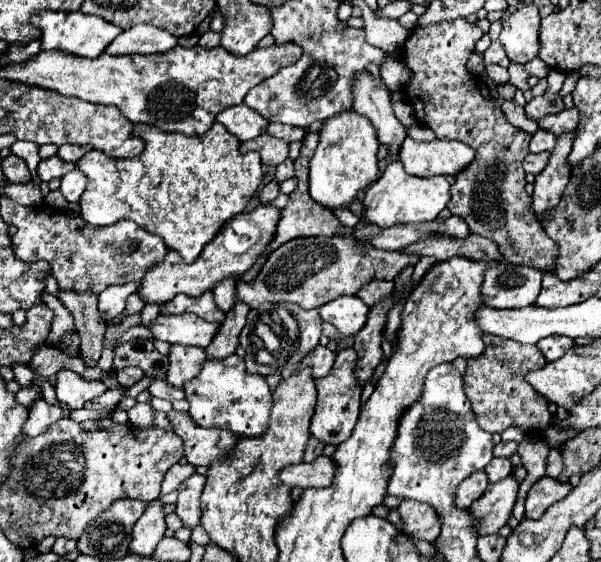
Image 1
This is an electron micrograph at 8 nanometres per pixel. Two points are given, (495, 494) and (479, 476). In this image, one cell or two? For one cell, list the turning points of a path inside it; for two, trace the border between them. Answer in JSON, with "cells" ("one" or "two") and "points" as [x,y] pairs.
{"cells":"two","points":[[469,509],[470,505],[472,505],[472,503],[475,503],[484,494],[484,491],[486,491],[489,482]]}

